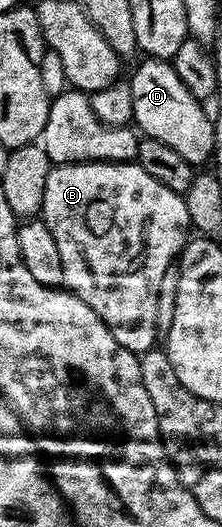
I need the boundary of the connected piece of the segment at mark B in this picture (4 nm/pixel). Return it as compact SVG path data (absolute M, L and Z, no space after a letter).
M136 161L131 163L58 163L50 166L49 169L47 189L43 189L40 218L45 220L47 229L51 229L51 237L55 237L55 245L59 245L59 257L63 257L64 286L73 294L78 295L109 326L109 331L115 337L117 346L132 351L138 357L147 351L154 350L153 342L157 343L159 339L156 333L159 285L163 285L163 273L167 273L167 269L174 266L181 250L191 238L191 224L184 194L172 191L167 185L155 181L155 177L151 177L151 173L147 173L147 169L140 167Z

